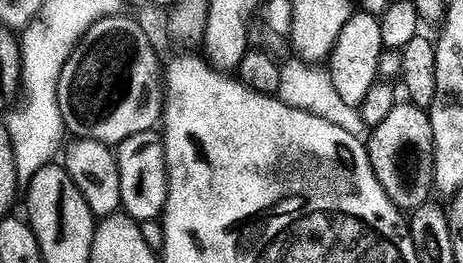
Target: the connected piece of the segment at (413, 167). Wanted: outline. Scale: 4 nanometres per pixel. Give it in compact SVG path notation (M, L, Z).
M397 104L390 112L390 116L386 116L386 120L382 120L382 124L375 127L371 134L372 142L367 143L368 159L372 162L376 178L382 184L386 196L390 196L392 203L402 212L411 212L426 205L433 197L436 184L434 128L429 111L420 110L411 104Z

